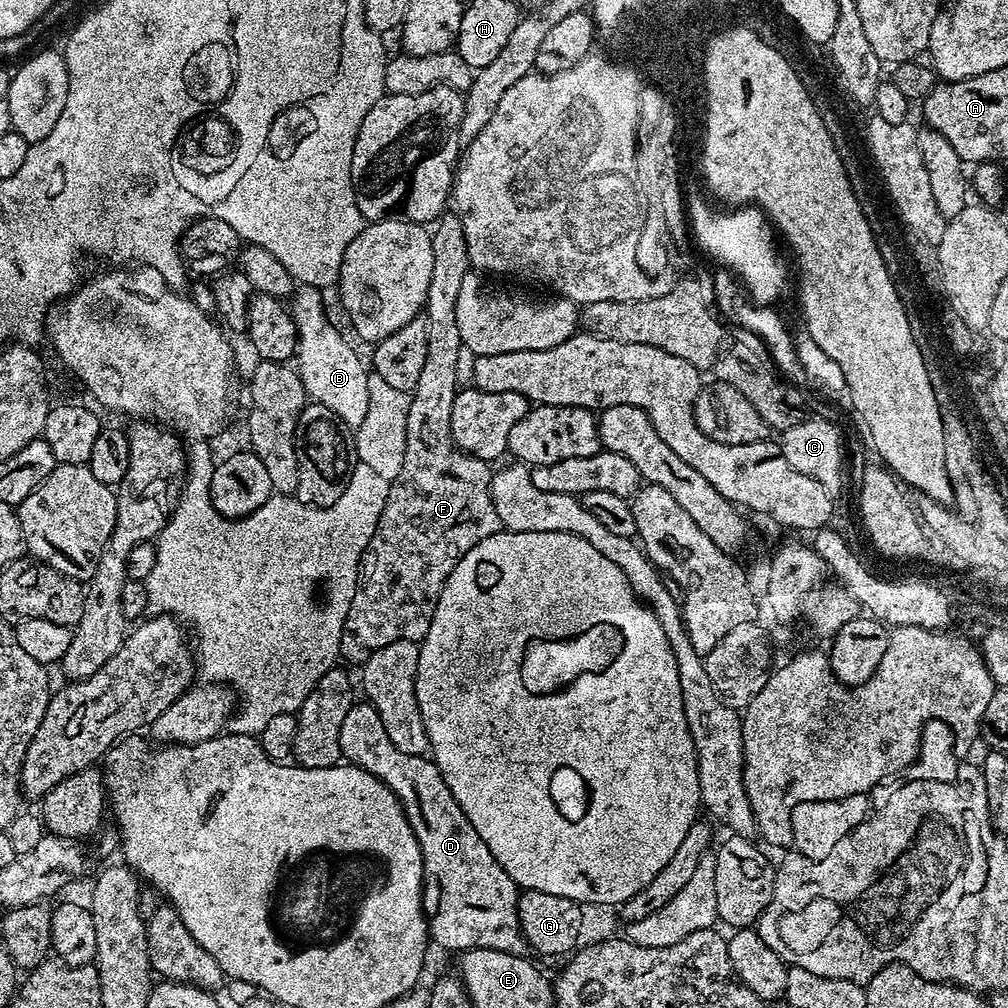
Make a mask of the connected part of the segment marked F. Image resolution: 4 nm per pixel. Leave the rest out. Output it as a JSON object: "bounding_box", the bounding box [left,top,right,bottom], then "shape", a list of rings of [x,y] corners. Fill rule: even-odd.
{"bounding_box":[340,214,502,666],"shape":[[[455,214],[441,216],[435,221],[431,234],[434,271],[430,273],[430,290],[426,290],[422,313],[428,343],[426,363],[422,366],[418,382],[412,387],[408,401],[406,450],[402,458],[402,470],[398,470],[398,478],[391,480],[388,485],[386,506],[382,510],[382,518],[378,518],[374,538],[370,538],[364,557],[360,559],[360,577],[354,590],[354,602],[350,602],[350,610],[342,626],[340,655],[356,666],[365,664],[374,650],[382,650],[382,646],[390,646],[390,642],[424,640],[426,630],[430,630],[430,618],[434,618],[434,606],[442,594],[442,586],[454,566],[471,548],[478,546],[478,542],[490,538],[502,528],[498,510],[492,501],[493,469],[489,461],[480,460],[457,448],[450,430],[450,414],[458,391],[458,358],[464,348],[462,334],[458,334],[456,311],[462,278],[466,278],[470,271],[466,234],[462,230],[460,217]]]}

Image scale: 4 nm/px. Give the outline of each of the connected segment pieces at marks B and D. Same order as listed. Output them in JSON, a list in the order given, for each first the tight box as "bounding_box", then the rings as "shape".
[{"bounding_box":[288,285,369,429],"shape":[[[299,285],[289,297],[288,313],[296,328],[296,354],[294,357],[294,367],[302,384],[305,395],[315,403],[326,406],[333,410],[349,429],[360,428],[362,421],[366,418],[366,411],[369,405],[369,371],[366,364],[356,354],[349,342],[340,334],[339,330],[328,320],[328,314],[324,306],[323,291],[308,285]]]},{"bounding_box":[340,702,526,954],"shape":[[[367,702],[353,703],[350,714],[342,721],[340,755],[347,763],[356,764],[390,786],[404,808],[422,850],[422,903],[431,943],[453,954],[471,948],[523,953],[526,945],[518,922],[518,885],[498,866],[490,846],[478,838],[478,830],[470,826],[462,806],[454,802],[454,794],[450,794],[450,786],[446,786],[436,761],[428,756],[402,754],[390,742],[378,710]]]}]

